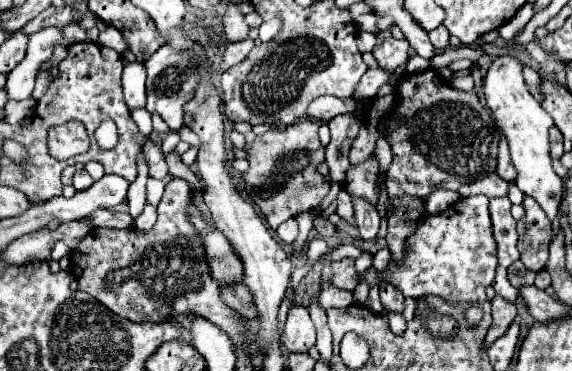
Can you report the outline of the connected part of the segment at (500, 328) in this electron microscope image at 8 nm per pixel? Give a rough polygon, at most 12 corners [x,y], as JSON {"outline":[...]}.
{"outline":[[500,295],[492,299],[492,325],[485,351],[516,319],[516,307]]}

